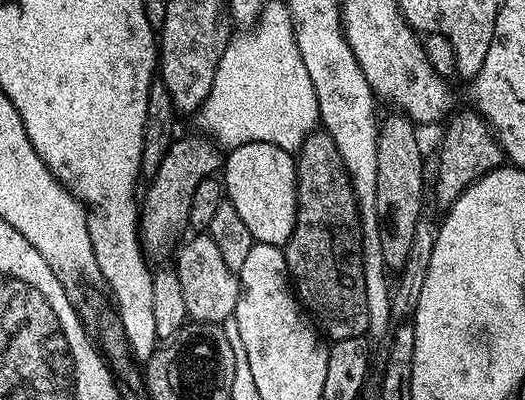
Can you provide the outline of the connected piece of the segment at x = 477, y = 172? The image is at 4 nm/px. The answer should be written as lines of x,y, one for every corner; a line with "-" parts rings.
470,107
456,113
449,118
450,126
442,137
442,151
438,155
438,170
432,173
432,197
442,207
453,205
454,200
472,183
479,181
485,173
499,168
504,161
502,144
477,108

